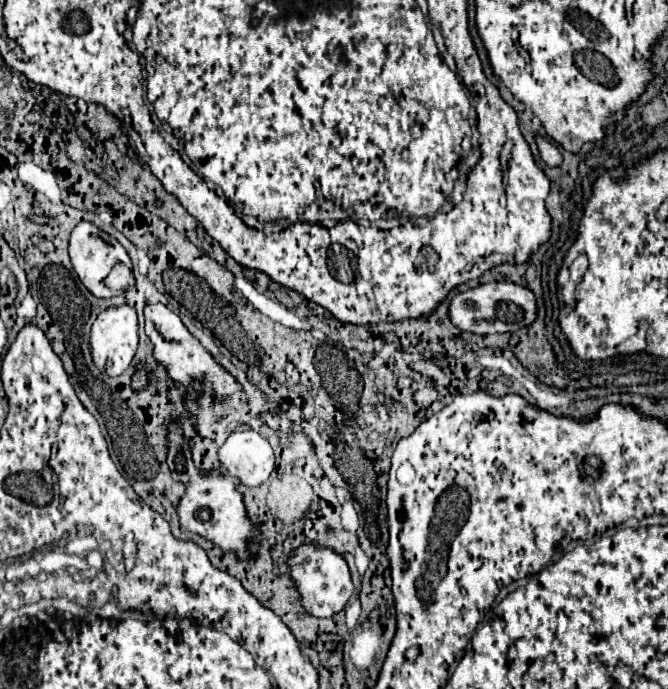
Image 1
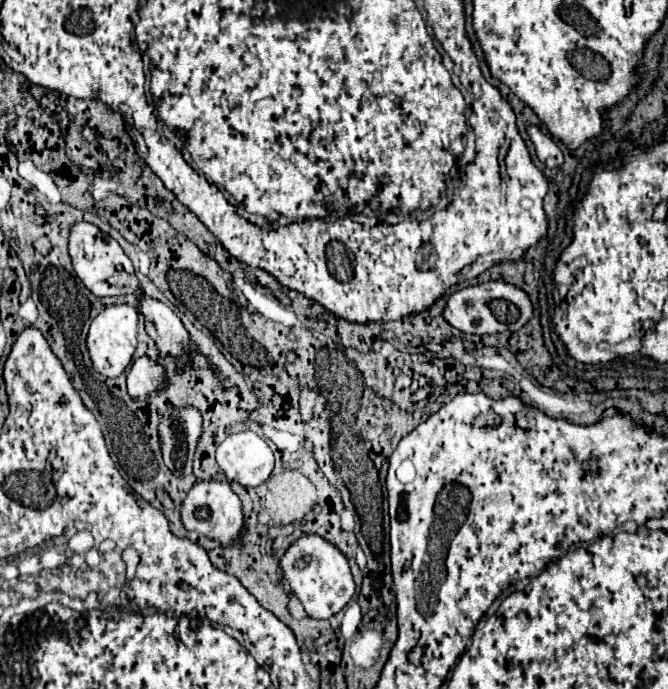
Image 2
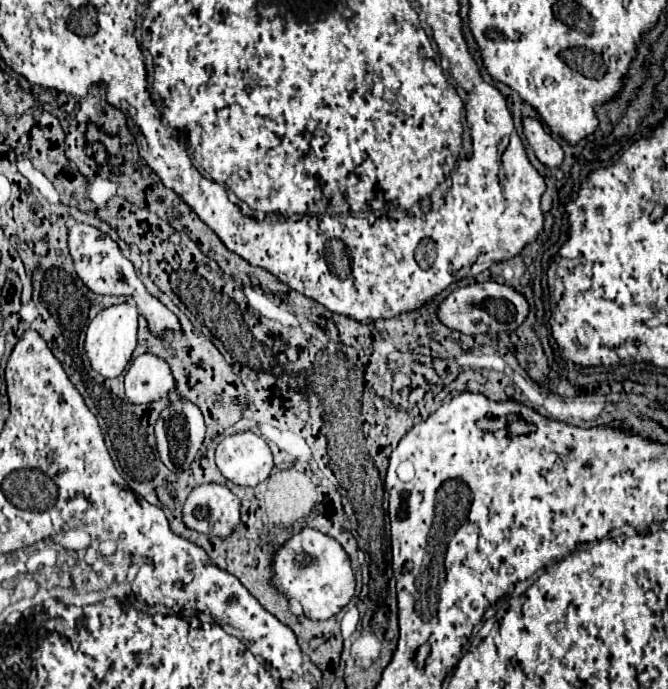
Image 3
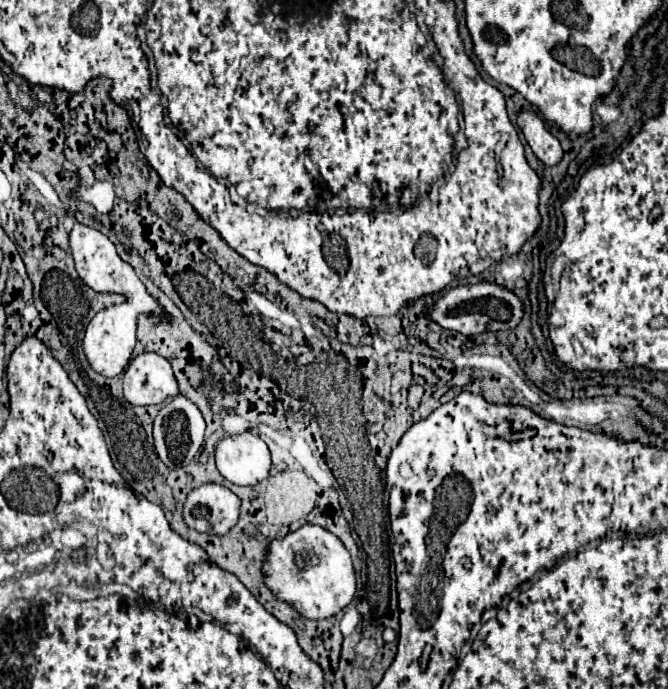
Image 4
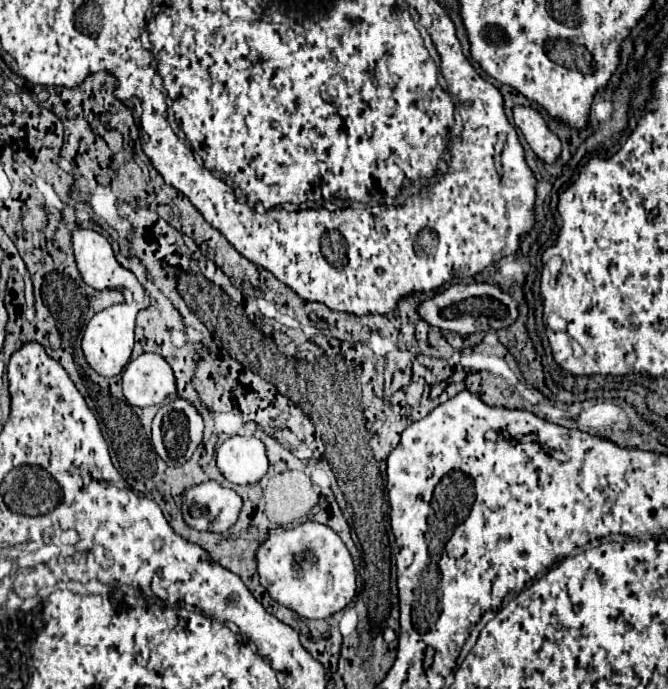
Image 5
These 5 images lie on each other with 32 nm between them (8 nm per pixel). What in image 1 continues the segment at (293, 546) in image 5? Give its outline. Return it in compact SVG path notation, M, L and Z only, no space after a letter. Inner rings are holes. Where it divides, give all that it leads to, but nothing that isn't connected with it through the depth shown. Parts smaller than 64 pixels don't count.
M312 542L310 546L302 546L302 548L304 550L292 552L292 558L288 560L288 564L292 570L292 578L296 582L296 588L300 590L300 596L304 600L304 608L312 616L322 616L322 618L340 612L346 606L350 594L354 592L348 564L336 552L316 546L316 542Z

